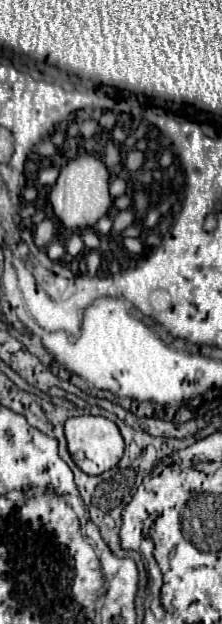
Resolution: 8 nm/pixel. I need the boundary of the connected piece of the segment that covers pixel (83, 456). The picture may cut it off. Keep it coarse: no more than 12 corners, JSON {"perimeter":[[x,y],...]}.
{"perimeter":[[103,416],[65,422],[73,462],[103,474],[123,456],[115,422]]}

